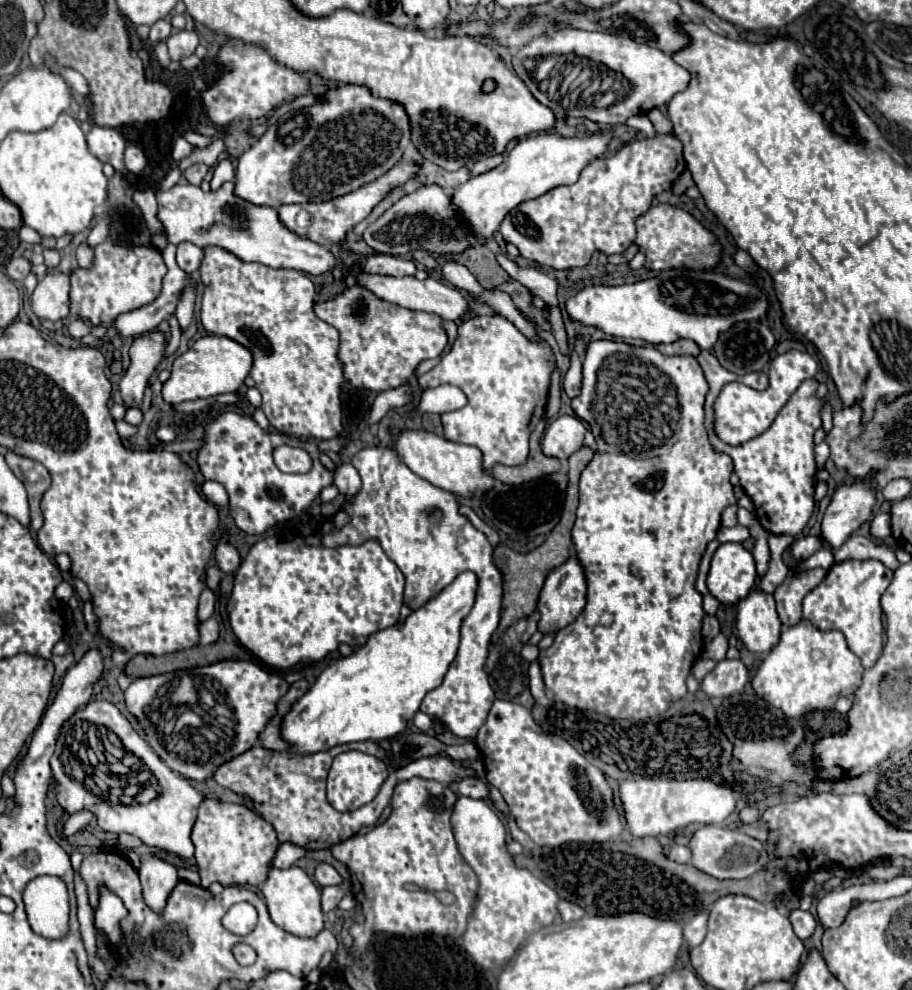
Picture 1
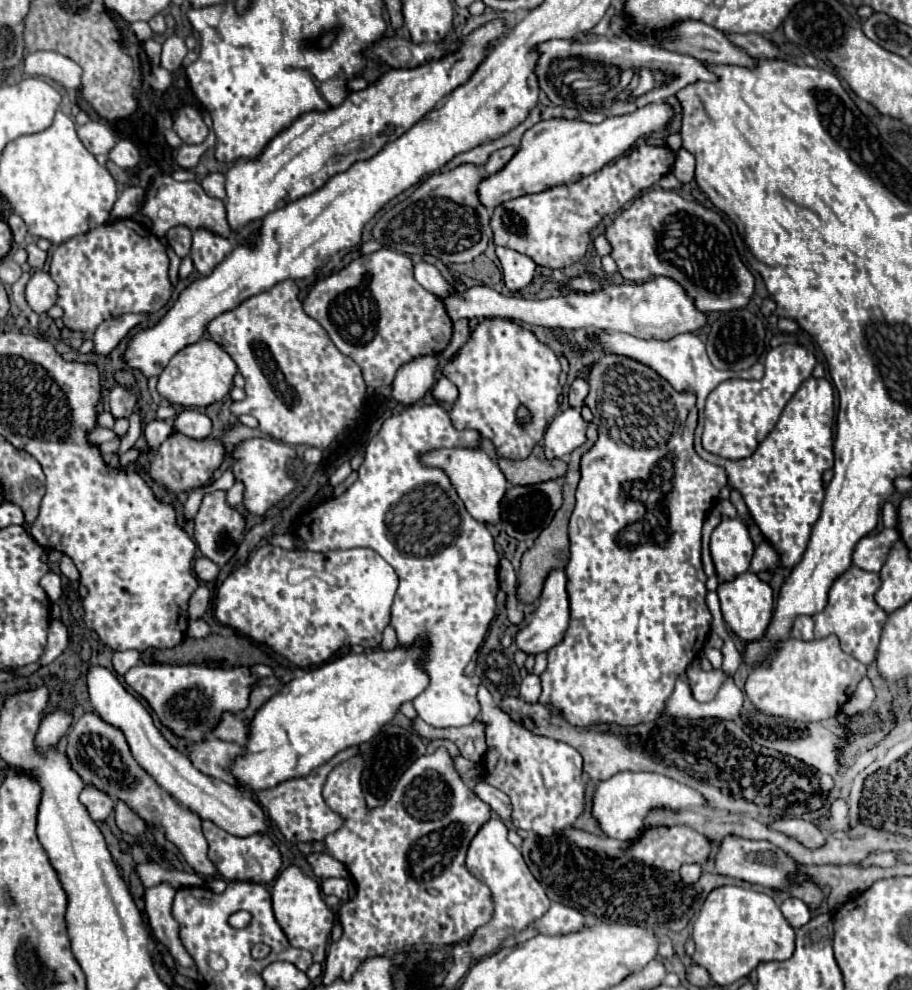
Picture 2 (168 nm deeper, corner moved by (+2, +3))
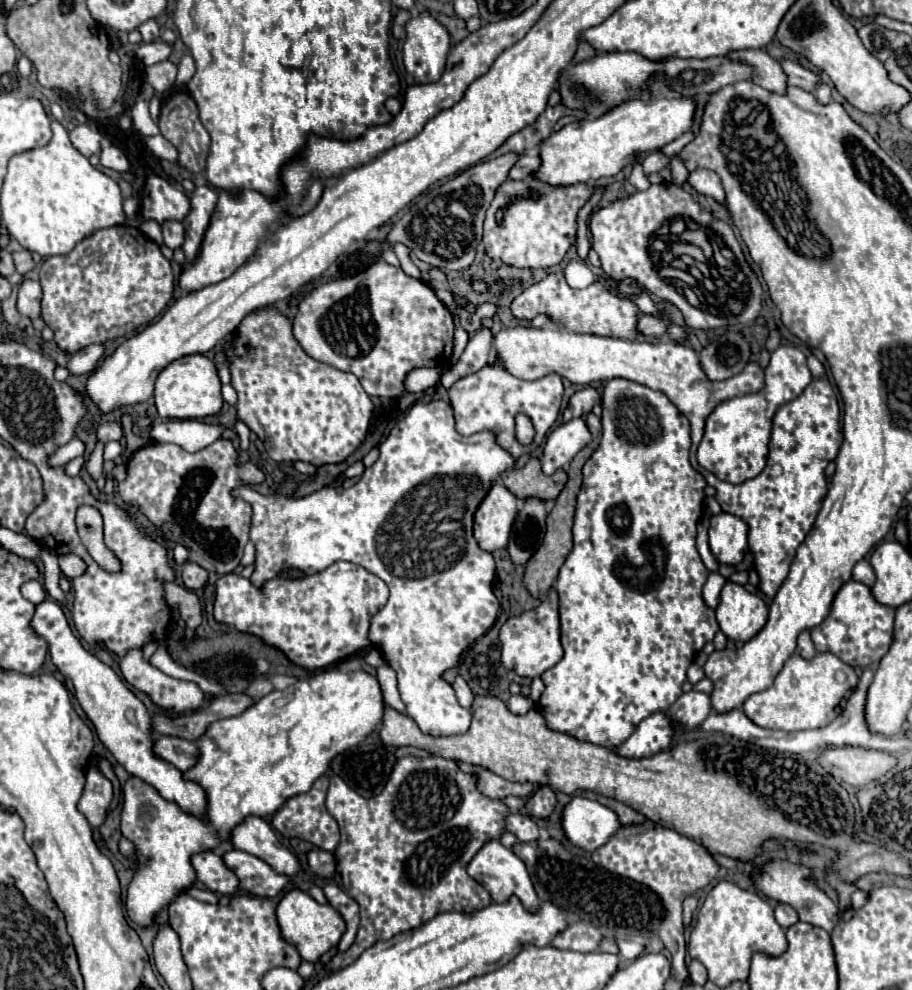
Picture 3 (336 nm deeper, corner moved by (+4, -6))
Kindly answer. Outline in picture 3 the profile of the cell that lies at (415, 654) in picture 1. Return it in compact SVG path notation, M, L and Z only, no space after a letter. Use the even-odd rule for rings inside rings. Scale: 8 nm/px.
M324 670L312 674L306 680L298 680L286 690L270 692L240 716L214 722L196 742L196 746L200 748L200 760L194 768L184 772L184 778L196 780L206 790L208 808L204 822L196 820L190 814L184 814L176 804L166 802L152 786L144 784L140 778L130 778L124 786L122 834L136 846L140 854L140 870L128 886L126 914L134 922L148 926L160 908L168 906L178 894L182 894L196 882L196 874L190 864L192 854L210 850L218 842L228 840L230 830L246 816L272 816L290 796L308 792L314 780L318 780L328 770L332 758L366 740L366 736L376 726L380 726L382 718L384 696L374 674L366 670Z

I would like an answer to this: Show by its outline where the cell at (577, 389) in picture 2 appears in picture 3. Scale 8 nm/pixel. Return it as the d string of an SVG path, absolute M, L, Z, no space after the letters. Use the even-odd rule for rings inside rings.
M582 388L582 390L578 390L578 392L570 398L568 408L564 410L564 418L570 420L570 418L582 416L582 414L588 414L598 400L600 400L600 394L598 394L594 388Z

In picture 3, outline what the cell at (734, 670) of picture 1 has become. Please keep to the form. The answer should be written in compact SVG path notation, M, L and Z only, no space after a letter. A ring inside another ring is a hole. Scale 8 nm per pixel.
M690 690L686 694L682 694L670 708L668 708L668 716L678 722L682 728L692 730L696 726L700 726L700 722L704 722L704 718L712 712L712 700L710 694L706 692L698 692L698 690Z

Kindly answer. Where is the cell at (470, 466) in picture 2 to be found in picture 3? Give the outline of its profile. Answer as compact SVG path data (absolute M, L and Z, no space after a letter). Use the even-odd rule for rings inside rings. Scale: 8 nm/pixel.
M496 480L474 514L474 538L480 548L488 552L504 548L508 544L516 512L516 496Z

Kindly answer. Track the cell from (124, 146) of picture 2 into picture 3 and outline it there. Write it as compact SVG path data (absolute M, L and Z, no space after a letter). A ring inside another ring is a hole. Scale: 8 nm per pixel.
M104 144L104 146L102 146L100 162L102 162L102 166L112 168L112 170L116 170L116 172L128 172L128 168L130 168L126 154L124 154L120 148L112 146L112 144Z

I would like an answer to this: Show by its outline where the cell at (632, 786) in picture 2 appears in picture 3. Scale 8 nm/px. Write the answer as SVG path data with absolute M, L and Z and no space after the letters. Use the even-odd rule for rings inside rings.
M576 796L564 808L564 834L572 844L588 852L604 846L604 842L608 842L608 838L612 838L620 826L622 824L612 808L584 796Z

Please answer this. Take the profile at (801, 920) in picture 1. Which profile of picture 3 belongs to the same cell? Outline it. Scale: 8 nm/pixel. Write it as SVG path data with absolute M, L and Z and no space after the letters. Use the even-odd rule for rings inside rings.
M778 904L776 910L774 910L774 914L776 914L776 922L782 928L790 928L790 926L794 926L798 922L796 910L792 906L788 906L788 904Z

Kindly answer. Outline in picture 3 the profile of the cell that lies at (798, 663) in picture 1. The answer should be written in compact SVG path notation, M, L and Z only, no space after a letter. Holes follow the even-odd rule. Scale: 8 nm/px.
M832 652L816 654L806 660L800 654L792 654L784 668L778 672L774 684L762 692L752 694L744 704L744 714L762 728L774 730L816 730L828 726L840 712L842 702L850 698L858 686L858 674L852 666L836 658Z

